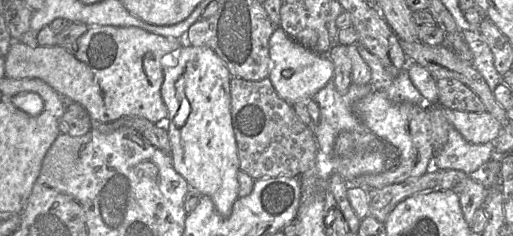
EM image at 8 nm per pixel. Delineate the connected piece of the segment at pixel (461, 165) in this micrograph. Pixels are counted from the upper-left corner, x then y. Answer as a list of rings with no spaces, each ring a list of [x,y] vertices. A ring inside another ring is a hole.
[[[453,126],[449,130],[447,143],[431,160],[429,171],[455,169],[467,174],[482,171],[493,156],[495,142],[474,144],[468,142]]]

